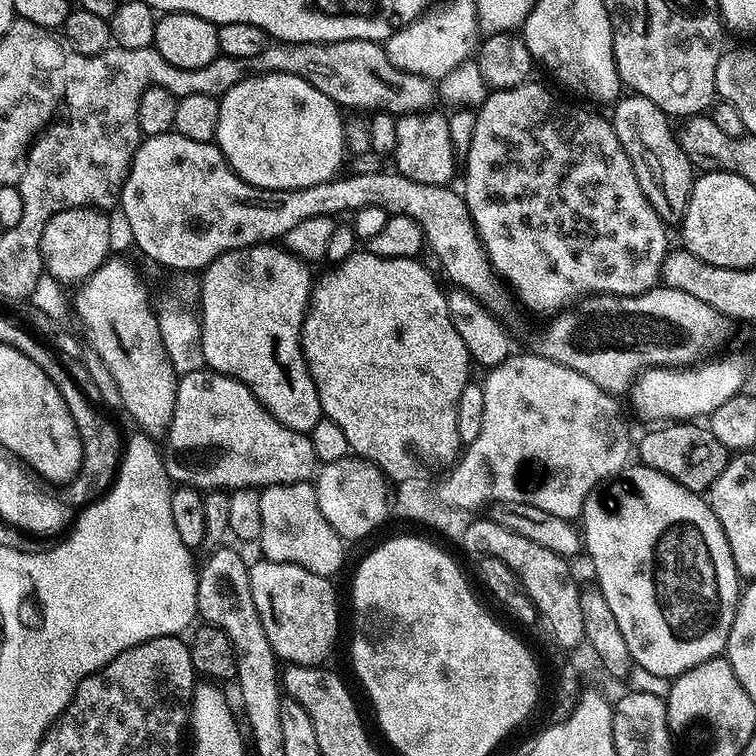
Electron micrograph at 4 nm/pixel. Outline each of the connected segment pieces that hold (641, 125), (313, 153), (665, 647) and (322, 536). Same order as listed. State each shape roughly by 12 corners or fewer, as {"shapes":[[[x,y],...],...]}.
{"shapes":[[[621,95],[612,129],[665,225],[679,225],[694,166],[650,98]],[[294,74],[240,80],[214,143],[246,182],[325,184],[341,109]],[[639,462],[582,544],[633,665],[728,647],[742,577],[707,499]],[[311,483],[260,492],[263,559],[329,578],[346,541]]]}

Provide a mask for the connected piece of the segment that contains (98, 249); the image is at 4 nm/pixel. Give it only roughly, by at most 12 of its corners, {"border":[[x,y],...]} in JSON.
{"border":[[67,208],[42,234],[47,275],[82,282],[109,259],[101,209]]}

